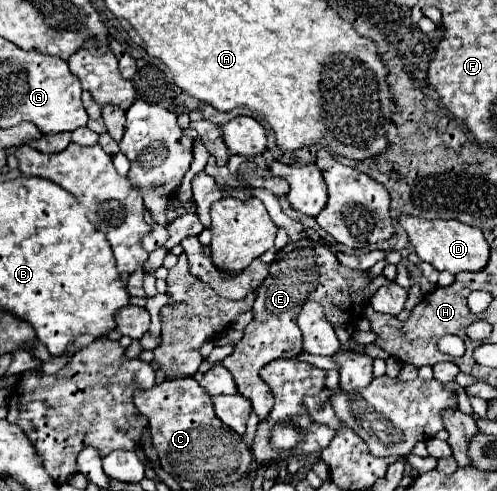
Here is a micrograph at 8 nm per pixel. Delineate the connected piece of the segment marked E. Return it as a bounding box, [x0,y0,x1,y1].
[221,243,371,419]

